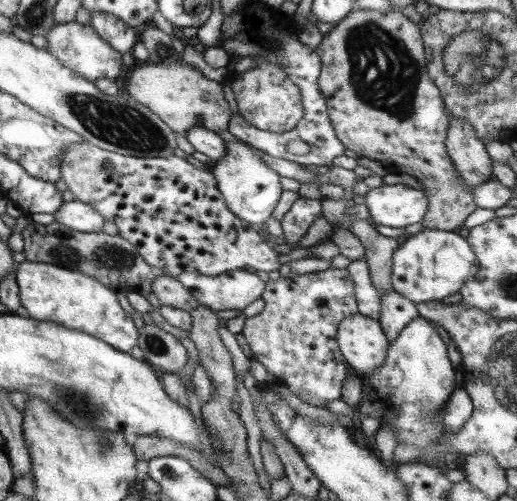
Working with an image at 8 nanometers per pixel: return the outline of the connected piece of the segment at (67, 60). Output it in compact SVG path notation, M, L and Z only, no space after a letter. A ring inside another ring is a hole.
M76 20L65 24L55 24L47 32L45 39L47 39L47 52L53 54L61 65L77 72L77 75L89 82L100 79L115 81L121 73L122 55L105 43L91 25L83 25Z

